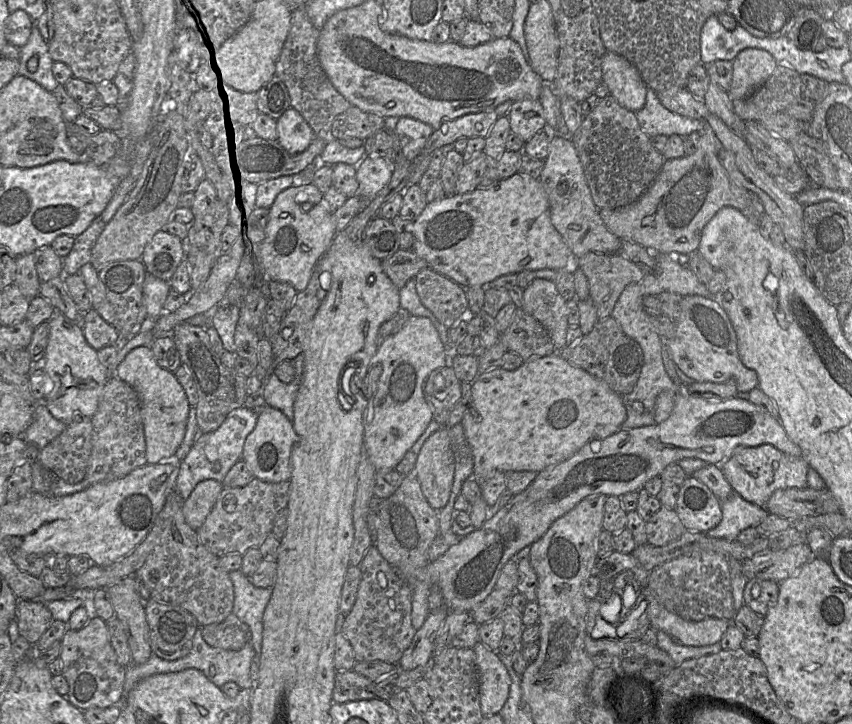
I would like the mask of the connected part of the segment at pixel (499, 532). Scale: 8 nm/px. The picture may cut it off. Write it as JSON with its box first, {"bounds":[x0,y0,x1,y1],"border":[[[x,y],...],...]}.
{"bounds":[427,339,802,612],"border":[[[663,339],[662,359],[667,374],[677,384],[675,406],[668,419],[650,426],[620,430],[603,440],[593,440],[590,445],[585,444],[569,459],[537,473],[532,483],[524,491],[514,495],[504,507],[491,509],[489,517],[479,529],[460,537],[459,541],[442,556],[428,563],[427,570],[432,585],[439,586],[444,606],[449,611],[470,612],[475,608],[495,588],[503,566],[517,552],[539,540],[558,518],[589,496],[597,494],[622,496],[629,492],[637,492],[643,488],[647,480],[659,476],[669,464],[678,463],[684,458],[698,458],[708,464],[721,464],[738,446],[770,444],[789,455],[802,456],[800,447],[788,437],[780,420],[749,400],[732,398],[725,401],[709,401],[691,395],[687,386],[681,383],[676,371],[676,363]]]}

